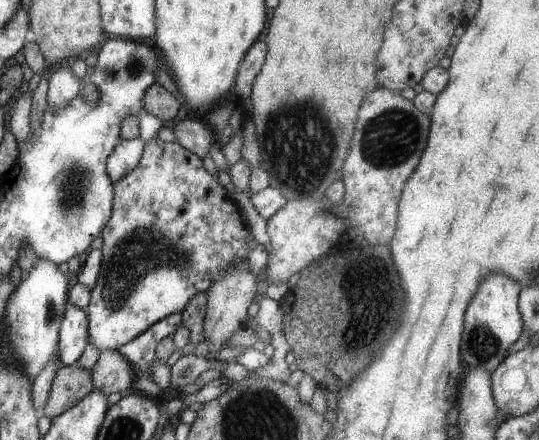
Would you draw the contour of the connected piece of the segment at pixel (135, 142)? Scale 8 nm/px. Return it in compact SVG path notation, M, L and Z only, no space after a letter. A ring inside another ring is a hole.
M119 138L113 151L106 161L106 172L110 182L120 180L126 176L141 159L144 143L138 138Z

